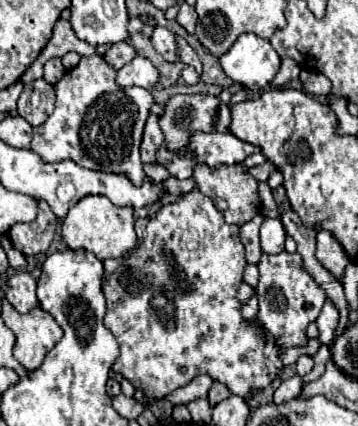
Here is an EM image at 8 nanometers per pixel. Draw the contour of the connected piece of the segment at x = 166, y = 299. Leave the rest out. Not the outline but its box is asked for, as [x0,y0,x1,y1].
[102,189,320,399]

